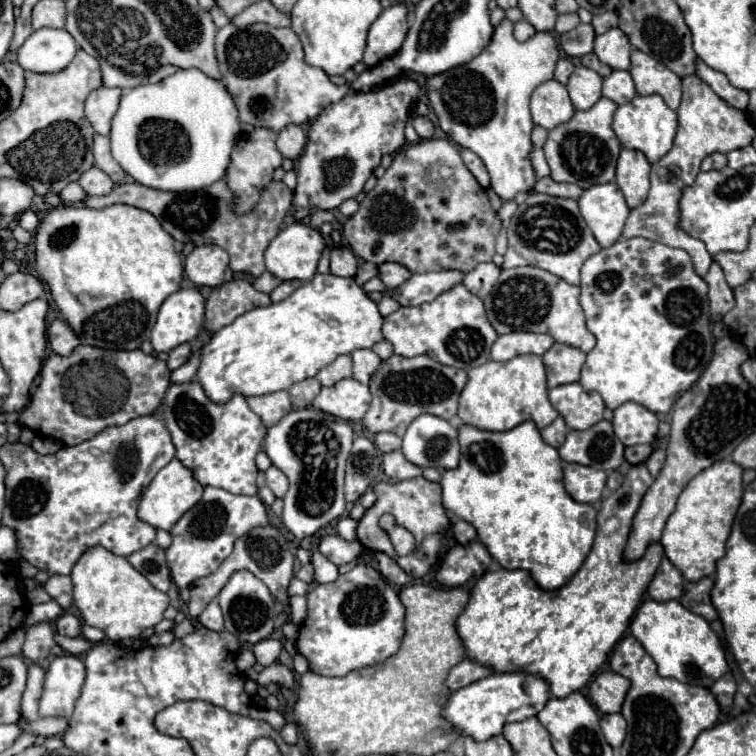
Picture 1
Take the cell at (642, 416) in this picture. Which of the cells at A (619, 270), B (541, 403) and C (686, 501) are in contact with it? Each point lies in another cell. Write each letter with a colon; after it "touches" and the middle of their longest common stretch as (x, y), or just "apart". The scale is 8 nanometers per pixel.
A: touches (638, 404)
B: apart
C: apart

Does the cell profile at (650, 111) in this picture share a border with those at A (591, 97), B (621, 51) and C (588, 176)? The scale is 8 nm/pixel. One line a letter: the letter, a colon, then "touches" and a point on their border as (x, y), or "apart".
A: apart
B: apart
C: touches (613, 130)

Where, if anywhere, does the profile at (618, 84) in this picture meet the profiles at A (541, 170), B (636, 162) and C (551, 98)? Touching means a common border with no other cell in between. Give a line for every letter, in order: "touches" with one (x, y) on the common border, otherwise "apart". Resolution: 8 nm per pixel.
A: apart
B: apart
C: apart

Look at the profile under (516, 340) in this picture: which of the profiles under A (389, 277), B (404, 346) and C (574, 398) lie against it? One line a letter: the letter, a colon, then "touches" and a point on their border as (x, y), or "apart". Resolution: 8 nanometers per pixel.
A: apart
B: touches (491, 346)
C: apart

